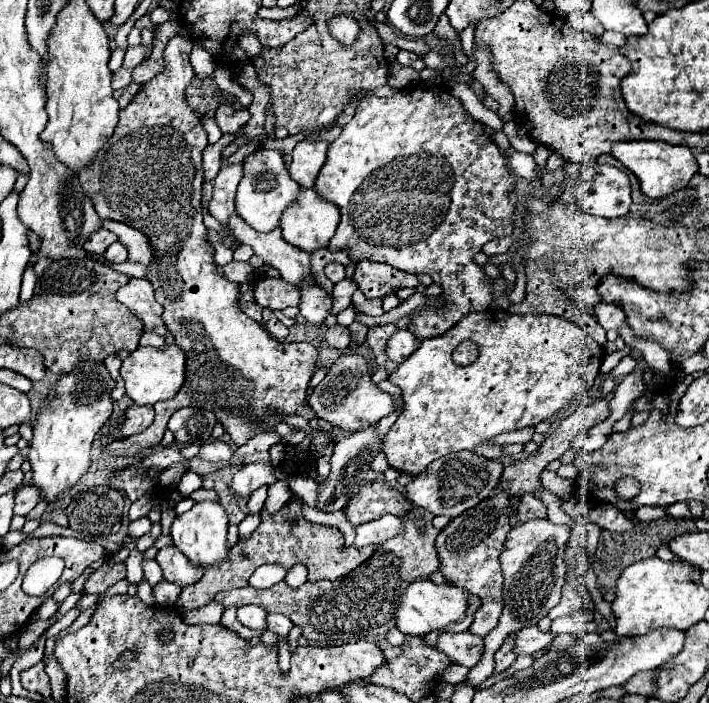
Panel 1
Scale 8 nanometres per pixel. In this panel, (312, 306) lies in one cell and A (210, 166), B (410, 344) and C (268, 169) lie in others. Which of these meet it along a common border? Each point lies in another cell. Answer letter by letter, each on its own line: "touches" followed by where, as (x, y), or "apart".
A: apart
B: apart
C: apart

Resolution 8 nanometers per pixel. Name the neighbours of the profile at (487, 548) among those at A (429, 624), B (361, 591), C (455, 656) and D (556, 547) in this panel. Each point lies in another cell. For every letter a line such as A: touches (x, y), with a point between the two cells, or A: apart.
A: touches (463, 588)
B: touches (437, 550)
C: touches (475, 634)
D: touches (503, 583)

